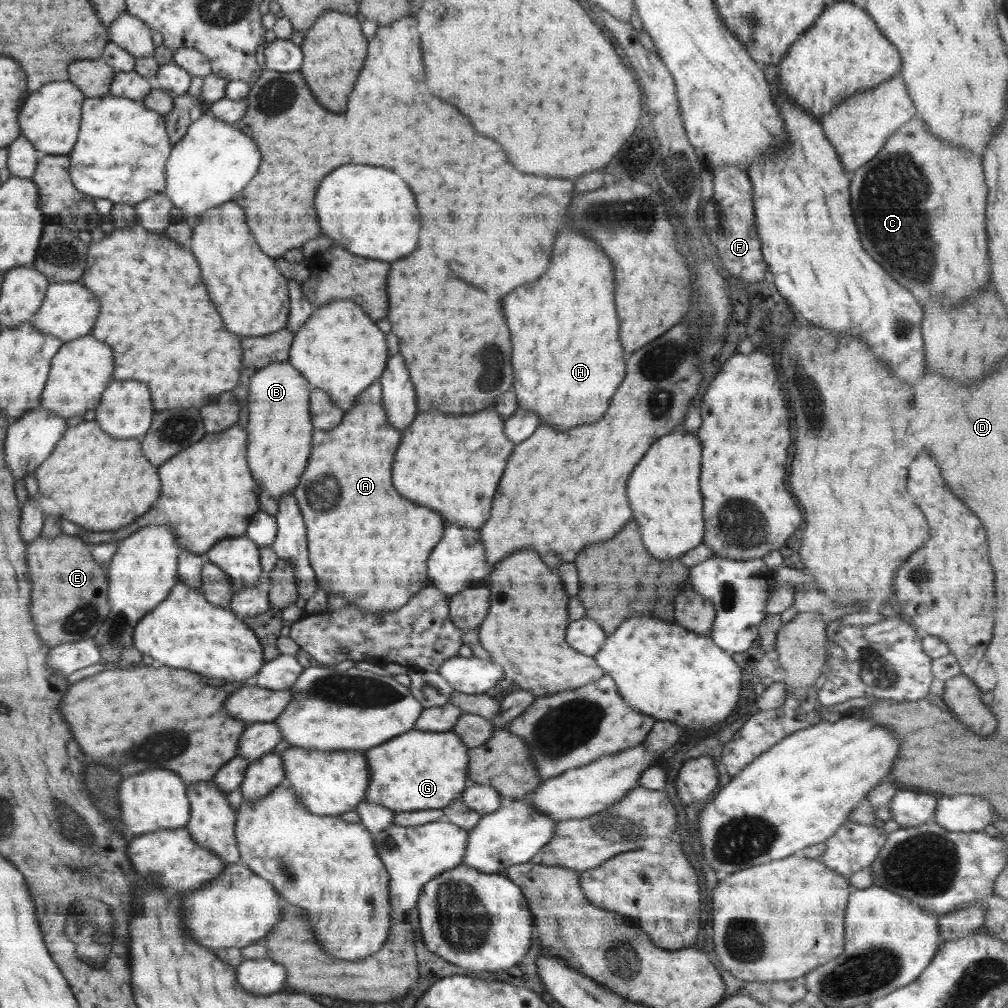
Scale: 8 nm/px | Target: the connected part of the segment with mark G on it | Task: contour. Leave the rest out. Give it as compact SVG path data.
M416 728L382 745L364 750L370 769L365 801L402 812L443 809L458 799L470 783L468 750L452 730L436 733Z

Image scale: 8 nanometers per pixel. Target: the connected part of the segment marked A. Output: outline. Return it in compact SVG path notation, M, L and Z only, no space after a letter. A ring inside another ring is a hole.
M376 380L359 395L355 405L345 413L340 426L334 426L334 430L326 432L323 430L313 432L308 464L298 479L298 486L293 490L307 528L309 563L318 580L318 588L324 589L328 596L330 594L342 596L348 604L352 603L366 613L396 610L430 584L426 562L431 550L444 535L447 526L440 513L432 512L426 506L418 506L402 498L392 488L390 482L392 458L396 448L400 446L400 440L402 432L388 424L382 404L381 387ZM328 478L334 478L334 482L340 486L340 502L338 502L338 492L326 490L330 498L326 498L326 502L320 502L318 500L320 490L308 488L312 484L326 482Z

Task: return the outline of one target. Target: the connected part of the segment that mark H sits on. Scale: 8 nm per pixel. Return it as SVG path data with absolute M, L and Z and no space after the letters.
M566 224L560 232L558 232L558 238L554 242L554 250L552 250L552 258L550 258L550 268L544 276L540 276L536 282L532 282L530 286L518 286L512 294L508 294L502 304L504 304L504 314L506 314L506 320L508 320L508 328L510 328L510 334L512 334L512 366L514 366L514 378L516 382L520 384L514 384L514 392L518 396L518 406L526 410L534 410L538 412L538 417L542 422L546 424L554 424L558 428L572 428L576 424L582 424L582 422L596 422L608 408L610 404L610 398L614 396L616 388L620 386L620 382L624 380L624 374L626 374L626 368L624 368L624 350L622 350L622 344L620 344L620 338L618 338L618 318L616 318L616 306L614 306L614 266L610 262L610 258L602 252L602 248L596 244L596 242L582 236L582 233L576 232L576 228L570 228L570 224Z

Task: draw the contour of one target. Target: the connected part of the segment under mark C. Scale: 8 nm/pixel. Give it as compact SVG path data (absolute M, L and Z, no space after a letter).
M912 118L888 137L886 145L866 166L850 175L851 208L864 250L922 306L932 294L946 294L952 296L948 302L960 302L990 280L986 246L988 187L982 161L983 155L942 142L928 132L922 120Z

